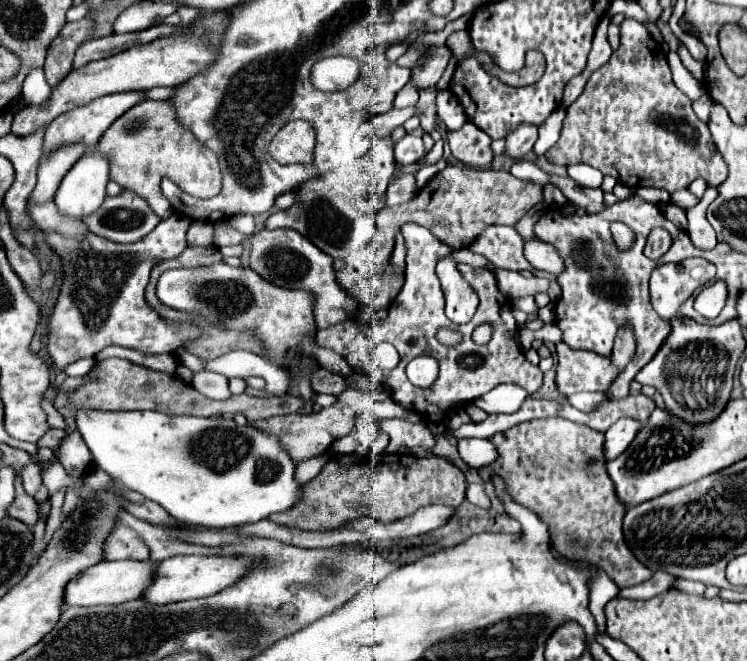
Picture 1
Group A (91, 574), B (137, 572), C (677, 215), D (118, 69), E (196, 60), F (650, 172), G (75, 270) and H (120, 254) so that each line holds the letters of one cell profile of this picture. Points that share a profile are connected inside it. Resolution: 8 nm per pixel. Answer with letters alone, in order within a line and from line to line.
A B
C
D E
F
G H

